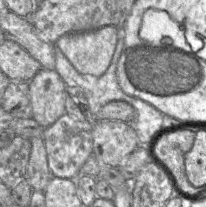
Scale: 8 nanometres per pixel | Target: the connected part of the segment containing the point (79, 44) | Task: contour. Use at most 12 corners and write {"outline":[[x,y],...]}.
{"outline":[[119,28],[69,33],[55,43],[82,74],[108,69]]}

